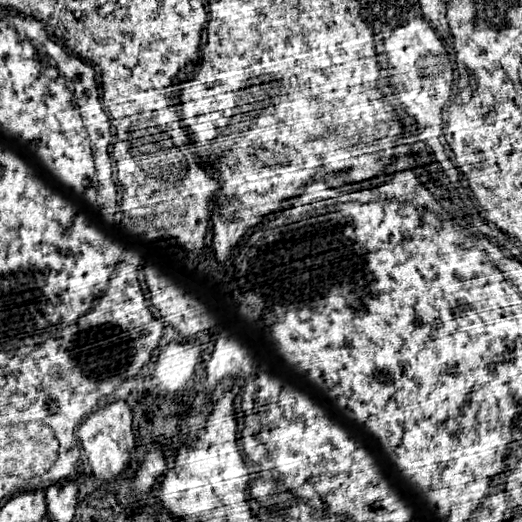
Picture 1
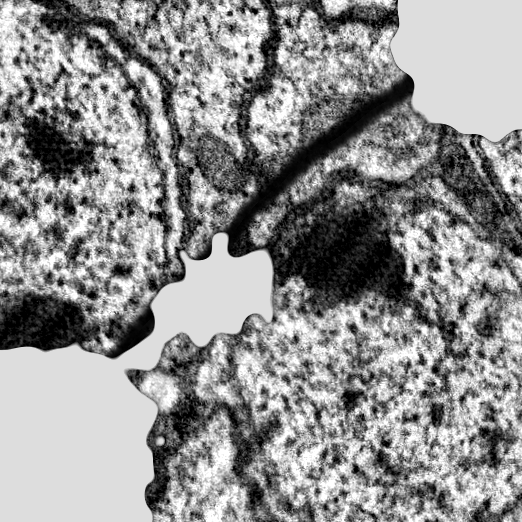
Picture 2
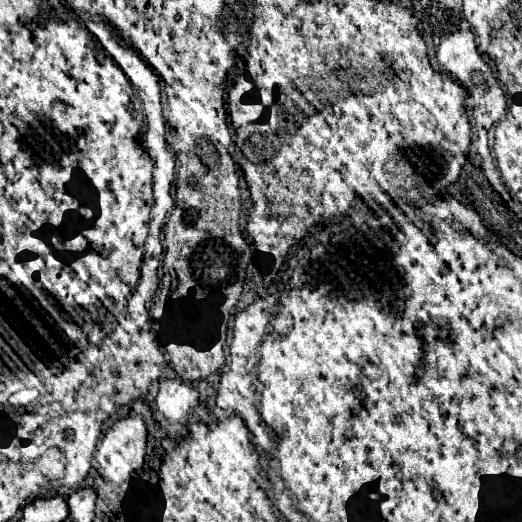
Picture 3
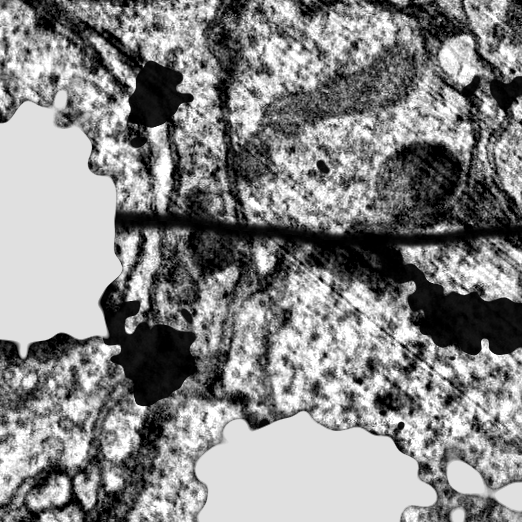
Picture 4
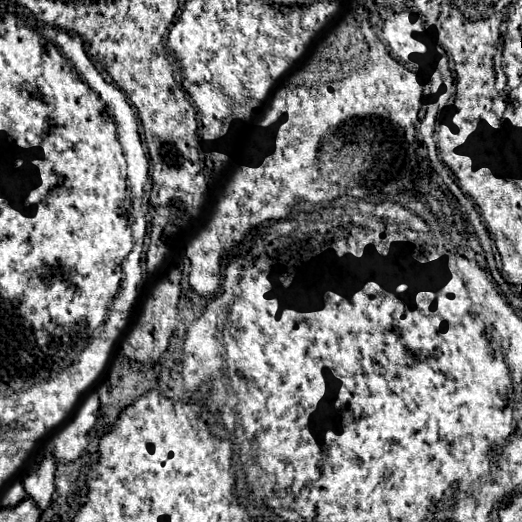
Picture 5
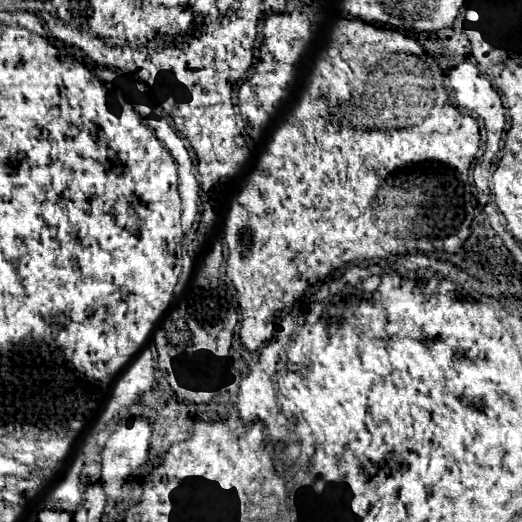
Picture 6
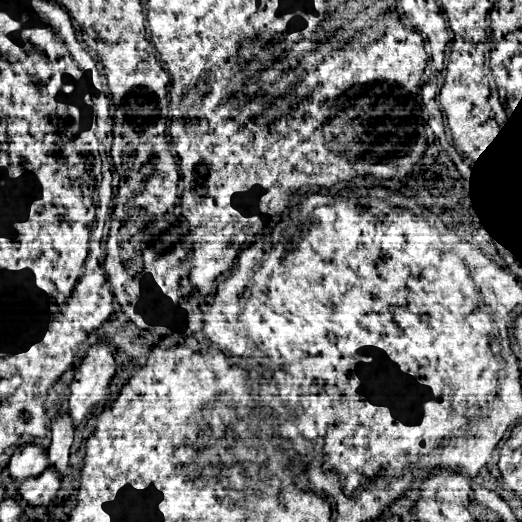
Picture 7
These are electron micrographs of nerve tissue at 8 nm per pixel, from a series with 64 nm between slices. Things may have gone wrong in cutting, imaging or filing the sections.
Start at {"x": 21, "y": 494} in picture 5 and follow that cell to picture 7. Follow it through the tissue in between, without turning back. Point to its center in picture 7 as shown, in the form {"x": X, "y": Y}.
{"x": 29, "y": 461}

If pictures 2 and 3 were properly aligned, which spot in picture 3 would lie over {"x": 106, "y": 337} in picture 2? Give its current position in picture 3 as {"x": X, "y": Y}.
{"x": 89, "y": 322}

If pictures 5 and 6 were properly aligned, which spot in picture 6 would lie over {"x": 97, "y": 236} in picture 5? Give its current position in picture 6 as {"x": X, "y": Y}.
{"x": 147, "y": 275}

